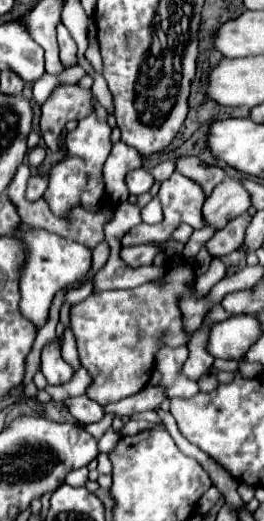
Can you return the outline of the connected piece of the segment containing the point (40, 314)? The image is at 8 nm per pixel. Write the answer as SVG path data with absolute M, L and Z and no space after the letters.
M33 229L23 235L17 235L21 241L29 247L27 265L21 273L21 315L25 315L35 327L43 327L47 323L49 307L55 297L55 293L75 281L79 281L91 267L91 251L85 245L79 245L75 241L67 241L59 235L53 235L43 229Z

